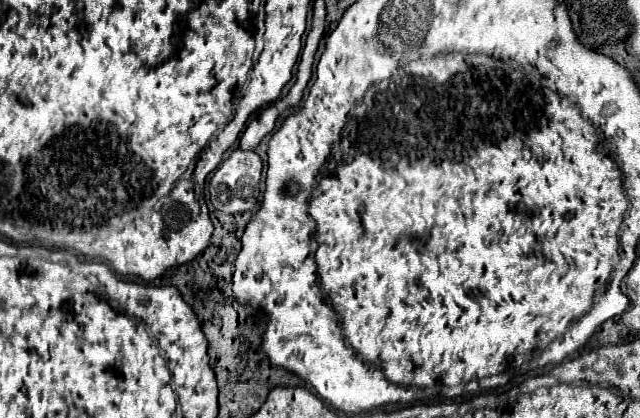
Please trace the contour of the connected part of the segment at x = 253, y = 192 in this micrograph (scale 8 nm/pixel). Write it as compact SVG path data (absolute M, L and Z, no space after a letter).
M233 151L229 155L229 159L225 159L217 171L213 173L211 181L209 181L209 195L211 195L211 203L217 211L223 213L245 213L245 211L253 211L257 207L257 201L261 197L261 171L263 171L263 163L259 159L257 153L253 151Z

